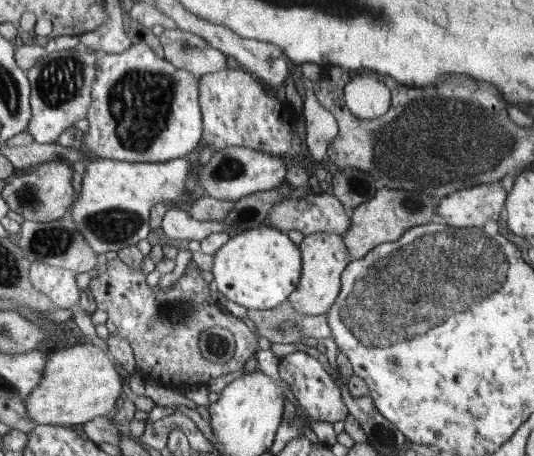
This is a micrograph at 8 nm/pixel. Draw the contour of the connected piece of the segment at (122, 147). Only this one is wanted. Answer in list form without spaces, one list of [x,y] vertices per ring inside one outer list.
[[[144,43],[127,50],[97,56],[98,75],[91,84],[89,104],[89,130],[83,132],[84,148],[100,158],[133,163],[165,163],[184,156],[196,155],[195,147],[201,139],[200,82],[189,70],[155,56]]]

